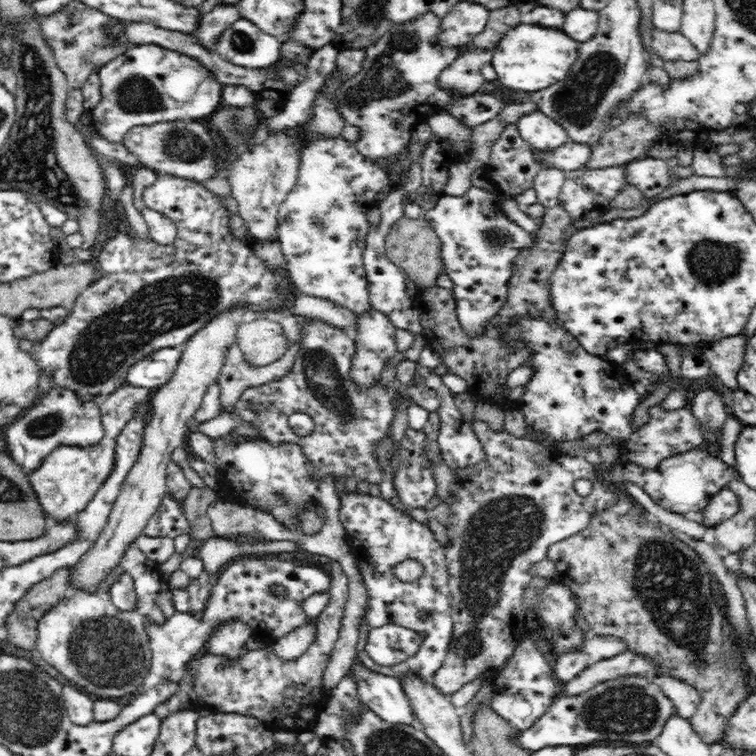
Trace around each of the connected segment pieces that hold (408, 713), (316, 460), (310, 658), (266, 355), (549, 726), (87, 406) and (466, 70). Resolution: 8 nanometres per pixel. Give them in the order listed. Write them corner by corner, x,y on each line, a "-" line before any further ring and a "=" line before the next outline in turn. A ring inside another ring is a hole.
357,657
350,664
348,676
356,681
357,699
379,718
391,724
417,727
415,712
399,679
371,672
=
294,315
294,316
297,318
297,325
299,328
299,336
300,336
299,342
302,344
302,348
300,348
300,350
298,352
298,356
296,356
291,370
288,371
286,374
283,374
283,376
280,377
278,381
270,381
264,385
247,388
246,390
244,390
244,392
242,392
242,394
239,396
239,399
233,405
228,406
227,410
229,412
238,412
238,414
242,414
242,416
244,416
244,418
246,418
246,420
248,420
248,422
252,422
252,424
256,424
256,426
258,426
258,428
260,428
260,430
262,430
262,436
264,436
264,440
274,443
274,446
279,446
280,444
284,444
284,443
288,443
288,442
298,443
302,447
302,449
304,450
304,453
307,454
309,460
313,463
313,469
316,470
316,474
320,474
320,476
324,476
324,474
326,474
326,472
336,472
336,474
338,474
338,476
340,476
340,474
346,474
346,476
358,476
358,478
364,478
364,480
366,480
366,478
368,478
368,480
370,480
370,484
371,483
379,483
380,484
380,482
378,482
378,480
380,480
380,470
378,470
378,466
376,466
376,462
374,462
374,458
372,458
372,456
370,456
370,450
372,450
372,446
374,446
374,442
378,442
378,440
380,440
380,438
382,438
382,436
386,436
388,434
388,432
390,432
389,426
391,425
390,422
392,422
392,414
394,414
394,406
396,406
396,402
394,402
394,398
392,398
392,392
390,392
390,390
382,390
382,388
380,388
380,386
373,386
373,384
372,384
372,387
362,387
362,386
355,385
354,380
351,378
351,375
350,375
351,358
354,357
354,354
355,354
354,341
353,341
353,338
350,337
348,334
345,334
340,327
337,327
334,325
329,325
327,322
318,321
317,319
309,319
308,317
298,317
296,315
-
296,412
304,412
304,414
308,414
311,416
313,423
315,425
314,425
313,431
309,435
299,436
298,434
294,433
294,430
290,427
290,425
288,425
288,416
292,416
292,414
296,414
=
333,560
331,567
328,604
326,604
323,614
317,619
315,642
308,647
308,650
302,656
298,656
296,660
285,660
277,656
272,645
264,645
246,652
236,664
228,664
226,659
207,652
201,654
184,665
183,678
183,682
196,690
201,705
213,708
217,713
236,713
256,718
272,732
282,730
298,734
299,732
311,731
315,727
319,714
326,708
331,697
331,693
325,688
324,672
338,638
345,602
349,595
348,579
341,564
=
272,318
239,322
235,343
250,366
266,366
287,352
281,327
=
620,678
606,683
599,683
589,693
583,693
574,697
558,698
548,708
548,711
529,730
522,731
516,736
520,747
529,751
537,751
550,746
590,746
596,742
655,742
669,719
676,717
677,709
672,699
662,693
652,680
642,678
=
53,386
33,407
3,429
6,450
12,460
29,475
48,453
60,446
96,446
104,436
99,400
80,400
76,391
=
468,48
464,49
460,56
456,57
452,61
451,65
448,65
446,69
438,76
439,86
442,87
451,87
452,90
455,90
457,94
469,95
475,93
477,90
480,90
480,86
484,84
485,78
480,72
481,66
490,62
490,52
484,52
479,48

